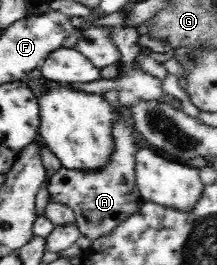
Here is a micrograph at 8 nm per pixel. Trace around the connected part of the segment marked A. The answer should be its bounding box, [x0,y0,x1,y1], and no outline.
[47,120,143,241]

